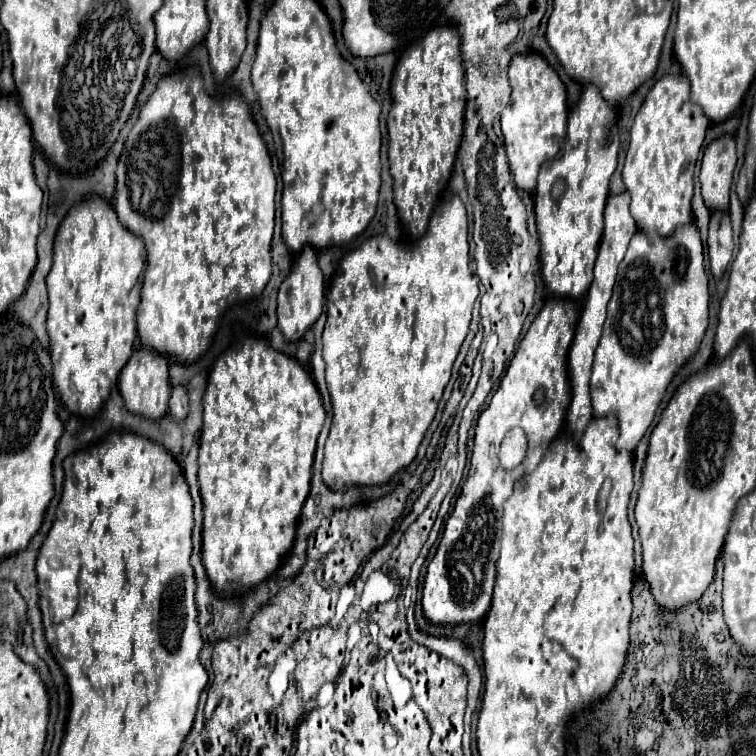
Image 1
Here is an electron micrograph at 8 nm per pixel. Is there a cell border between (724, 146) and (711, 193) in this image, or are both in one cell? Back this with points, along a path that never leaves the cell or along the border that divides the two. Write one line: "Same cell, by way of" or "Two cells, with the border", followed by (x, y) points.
Same cell, by way of (711, 158), (710, 192)

